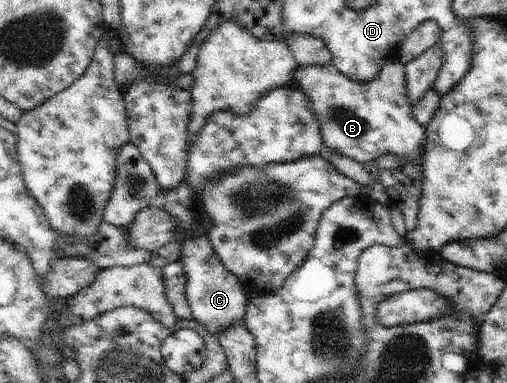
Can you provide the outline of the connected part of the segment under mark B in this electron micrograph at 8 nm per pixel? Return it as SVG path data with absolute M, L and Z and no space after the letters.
M331 62L324 65L299 65L297 67L297 70L295 70L292 83L298 87L301 91L306 93L306 95L309 98L309 105L312 111L314 112L314 117L318 121L318 125L321 131L321 136L324 142L325 151L329 150L333 153L337 152L339 156L346 156L351 157L352 159L358 160L360 163L367 162L367 160L377 160L384 152L392 152L396 155L399 155L400 157L407 157L407 161L403 162L411 162L411 157L414 159L418 159L419 157L424 156L424 152L426 150L426 134L425 129L423 125L420 125L418 123L418 120L415 120L415 117L411 114L412 112L412 102L409 100L409 97L406 93L406 65L404 65L401 62L392 62L391 64L388 64L375 76L375 78L366 85L359 85L358 83L355 83L352 80L349 80L346 76L343 76L342 72L339 72L337 70L337 67Z

